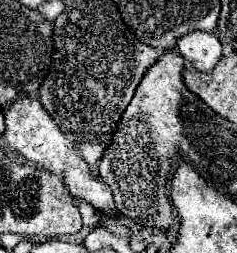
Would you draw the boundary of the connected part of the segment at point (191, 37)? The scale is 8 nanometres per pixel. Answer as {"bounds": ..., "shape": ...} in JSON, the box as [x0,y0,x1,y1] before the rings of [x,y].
{"bounds":[177,32,221,72],"shape":[[[189,32],[177,42],[179,54],[199,72],[211,72],[221,58],[221,42],[211,32]]]}

